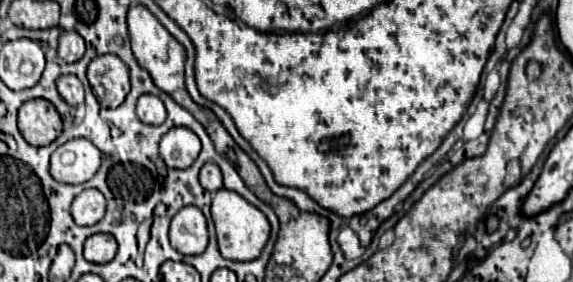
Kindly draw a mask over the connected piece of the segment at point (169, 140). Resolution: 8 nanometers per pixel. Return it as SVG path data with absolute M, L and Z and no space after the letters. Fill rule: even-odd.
M189 128L169 130L159 144L159 154L169 168L189 168L201 152L201 140Z

